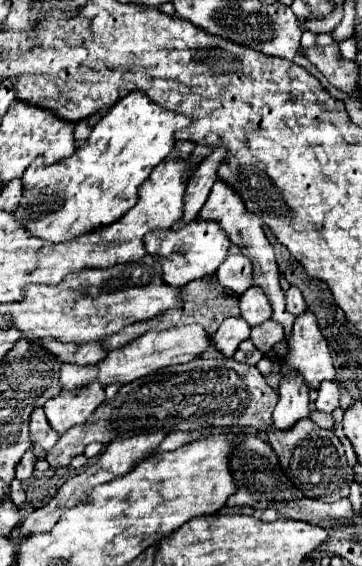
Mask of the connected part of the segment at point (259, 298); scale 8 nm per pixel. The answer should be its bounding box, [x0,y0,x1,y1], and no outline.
[239,285,271,325]

